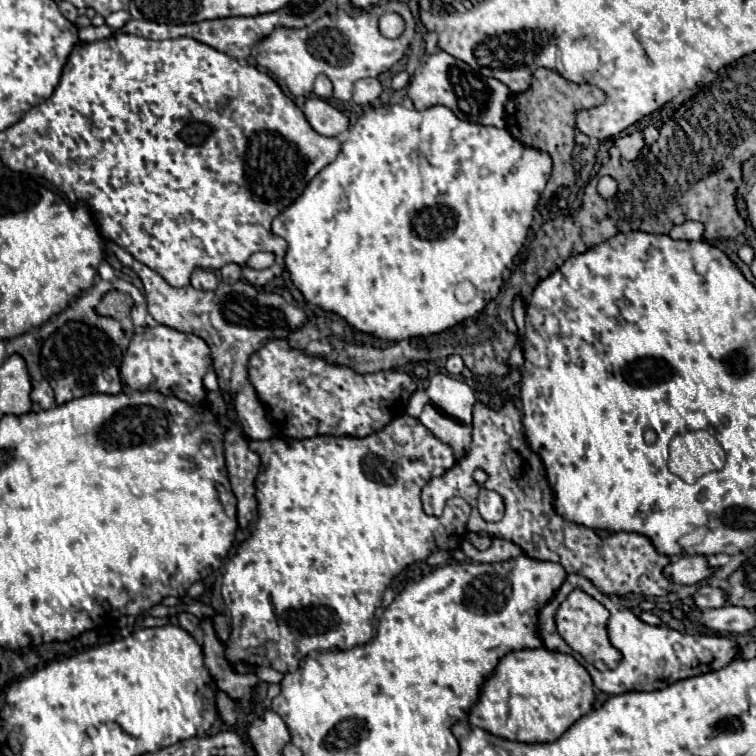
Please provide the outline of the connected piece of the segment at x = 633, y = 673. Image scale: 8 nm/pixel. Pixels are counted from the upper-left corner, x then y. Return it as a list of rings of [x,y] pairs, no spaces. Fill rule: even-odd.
[[[578,574],[566,576],[564,584],[560,586],[560,590],[556,590],[554,598],[540,610],[537,629],[544,642],[544,647],[548,650],[558,650],[558,652],[574,656],[588,670],[594,686],[606,694],[622,694],[622,692],[634,692],[634,690],[640,690],[640,692],[660,690],[660,688],[666,688],[678,680],[692,678],[692,676],[712,672],[712,670],[720,670],[726,664],[730,664],[738,654],[738,646],[726,636],[718,636],[718,634],[712,634],[712,636],[696,634],[696,636],[692,636],[692,634],[676,632],[676,630],[666,628],[666,626],[644,624],[628,608],[610,600],[606,594],[596,590],[592,582],[588,582],[586,578],[582,578]],[[576,588],[582,592],[588,592],[588,596],[598,600],[610,612],[610,620],[608,620],[610,642],[622,654],[622,660],[620,660],[616,670],[606,670],[606,672],[596,670],[592,664],[586,663],[578,653],[575,653],[557,632],[554,620],[556,610],[560,606],[560,602]],[[692,664],[694,664],[694,670],[692,670]]]

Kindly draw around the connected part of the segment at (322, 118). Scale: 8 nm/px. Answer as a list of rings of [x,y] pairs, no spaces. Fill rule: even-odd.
[[[308,98],[302,106],[302,112],[308,120],[308,124],[322,136],[340,136],[348,130],[348,116],[340,112],[338,108],[330,106],[322,98]]]

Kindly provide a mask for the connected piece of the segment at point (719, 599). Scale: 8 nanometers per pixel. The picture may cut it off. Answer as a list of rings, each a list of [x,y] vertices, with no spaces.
[[[700,586],[694,592],[694,604],[700,610],[708,610],[708,608],[720,608],[726,604],[726,594],[720,588],[712,588],[712,586]]]

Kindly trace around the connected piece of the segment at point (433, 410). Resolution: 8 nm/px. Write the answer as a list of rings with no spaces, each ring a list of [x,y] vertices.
[[[426,404],[420,418],[418,418],[438,440],[444,440],[454,450],[456,460],[468,454],[468,444],[472,442],[472,428],[468,424],[460,424],[444,412],[440,412],[434,404]]]

